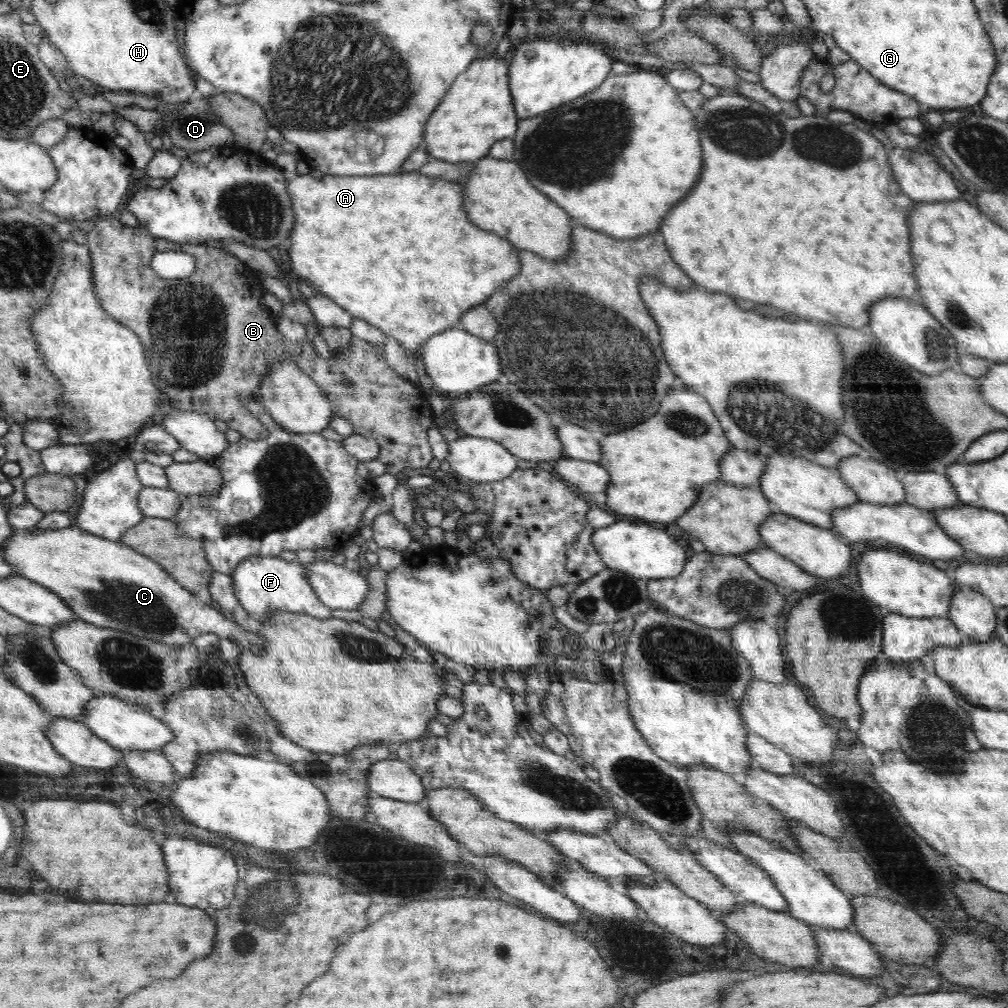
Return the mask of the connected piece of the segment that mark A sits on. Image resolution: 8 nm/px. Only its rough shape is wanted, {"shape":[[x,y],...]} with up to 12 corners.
{"shape":[[296,175],[290,279],[416,352],[520,274],[457,182]]}

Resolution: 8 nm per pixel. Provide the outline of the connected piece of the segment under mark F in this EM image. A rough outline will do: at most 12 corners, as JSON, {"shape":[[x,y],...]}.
{"shape":[[249,557],[232,572],[250,618],[274,612],[320,620],[318,598],[304,565]]}

